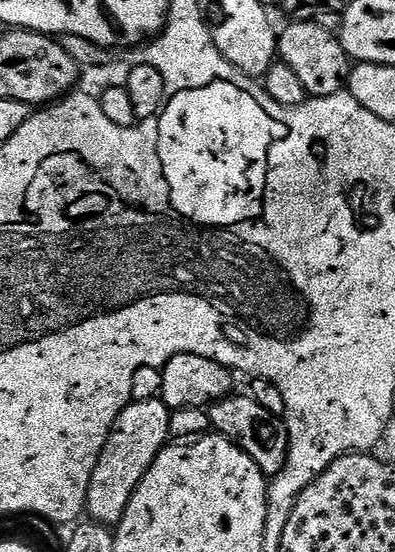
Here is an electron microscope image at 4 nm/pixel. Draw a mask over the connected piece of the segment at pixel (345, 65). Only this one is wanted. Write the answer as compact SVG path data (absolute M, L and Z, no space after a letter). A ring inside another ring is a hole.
M314 19L311 21L290 20L289 26L277 35L277 55L280 61L287 63L296 77L303 82L309 97L326 97L342 92L346 88L351 62L347 51L343 51L340 36L327 27L319 27Z

